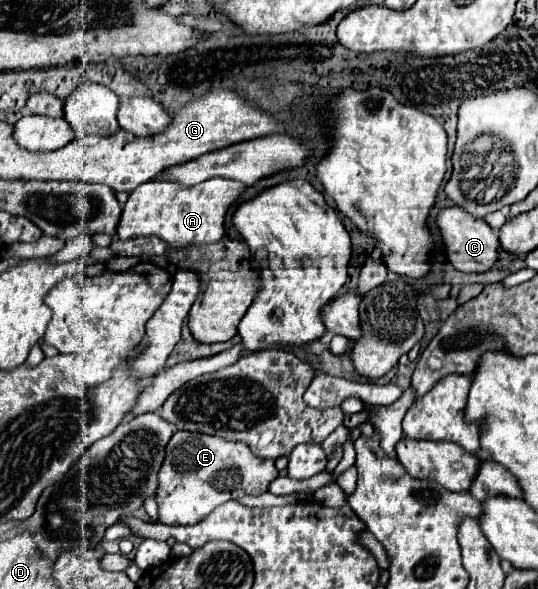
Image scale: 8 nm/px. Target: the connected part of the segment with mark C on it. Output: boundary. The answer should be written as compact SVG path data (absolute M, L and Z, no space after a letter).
M449 207L437 215L437 227L441 229L447 247L447 259L455 269L463 273L481 273L489 271L497 263L501 243L497 233L493 233L493 229L483 219L473 219L461 207Z

